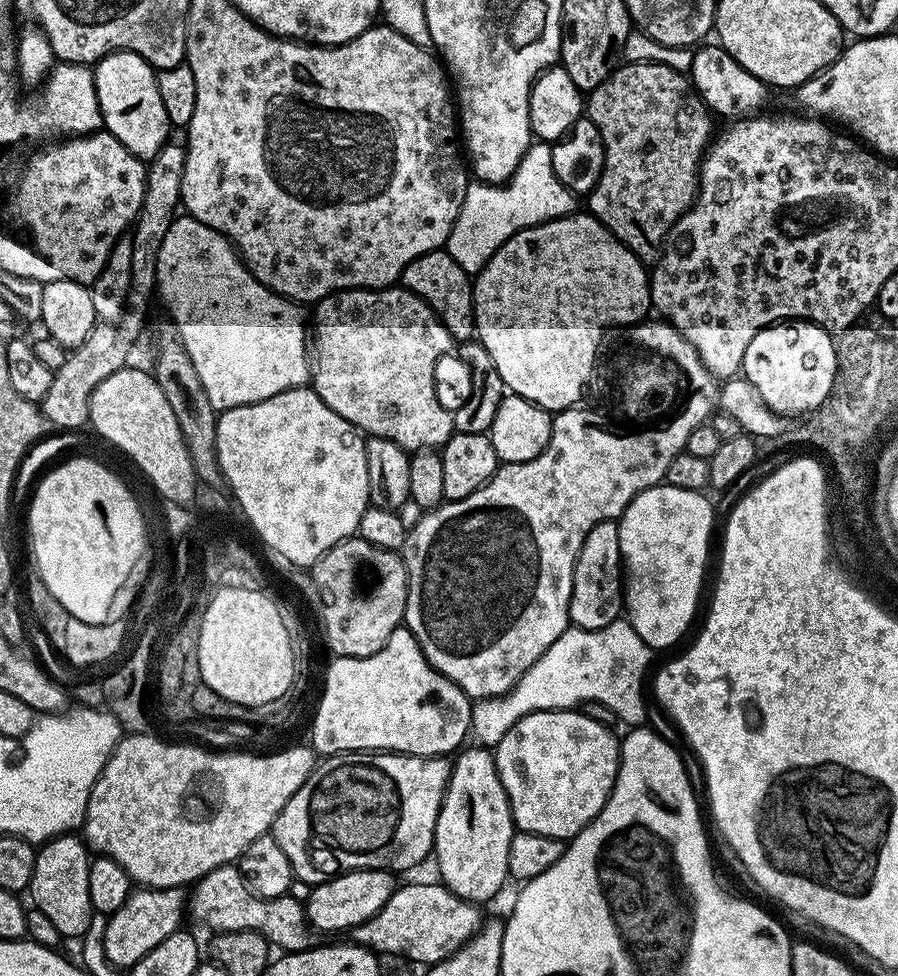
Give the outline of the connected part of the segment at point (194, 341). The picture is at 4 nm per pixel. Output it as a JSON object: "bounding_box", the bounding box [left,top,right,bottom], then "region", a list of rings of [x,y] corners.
{"bounding_box":[156,214,310,410],"region":[[[187,214],[177,215],[176,220],[166,230],[166,238],[162,241],[162,250],[158,250],[158,274],[156,275],[156,291],[158,300],[164,303],[167,315],[175,324],[182,342],[186,346],[186,354],[190,354],[190,362],[194,362],[194,370],[198,370],[198,378],[202,378],[202,390],[206,390],[206,398],[210,398],[210,406],[218,410],[225,408],[237,408],[247,404],[257,404],[266,398],[274,398],[274,394],[282,394],[291,388],[302,388],[310,380],[310,348],[304,345],[304,312],[299,303],[287,300],[276,292],[271,292],[265,284],[258,282],[254,274],[240,259],[240,253],[232,246],[231,240],[218,230],[198,222],[193,216]]]}

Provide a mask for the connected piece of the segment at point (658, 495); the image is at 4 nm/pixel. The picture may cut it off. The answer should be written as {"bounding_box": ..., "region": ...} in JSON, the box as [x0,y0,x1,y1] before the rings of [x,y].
{"bounding_box":[619,482,712,649],"region":[[[661,482],[639,492],[619,518],[620,559],[626,573],[626,619],[649,649],[678,643],[696,616],[704,567],[708,564],[708,543],[712,540],[712,504],[704,495],[703,491],[682,490]]]}

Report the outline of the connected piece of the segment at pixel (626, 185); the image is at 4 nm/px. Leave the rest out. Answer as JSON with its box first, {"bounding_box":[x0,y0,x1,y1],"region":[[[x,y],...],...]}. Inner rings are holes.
{"bounding_box":[586,62,713,262],"region":[[[624,62],[586,96],[586,116],[604,143],[600,181],[587,193],[587,211],[645,262],[660,259],[668,231],[687,212],[700,186],[700,165],[713,139],[713,113],[696,93],[685,73],[665,64]]]}

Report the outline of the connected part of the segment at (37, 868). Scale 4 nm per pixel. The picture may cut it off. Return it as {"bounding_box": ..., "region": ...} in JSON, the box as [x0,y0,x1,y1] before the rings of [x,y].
{"bounding_box":[27,835,94,938],"region":[[[79,835],[56,836],[39,845],[34,862],[34,878],[28,883],[27,891],[32,892],[35,911],[46,914],[61,937],[81,938],[90,926],[94,909],[90,902],[89,863],[90,849]]]}

